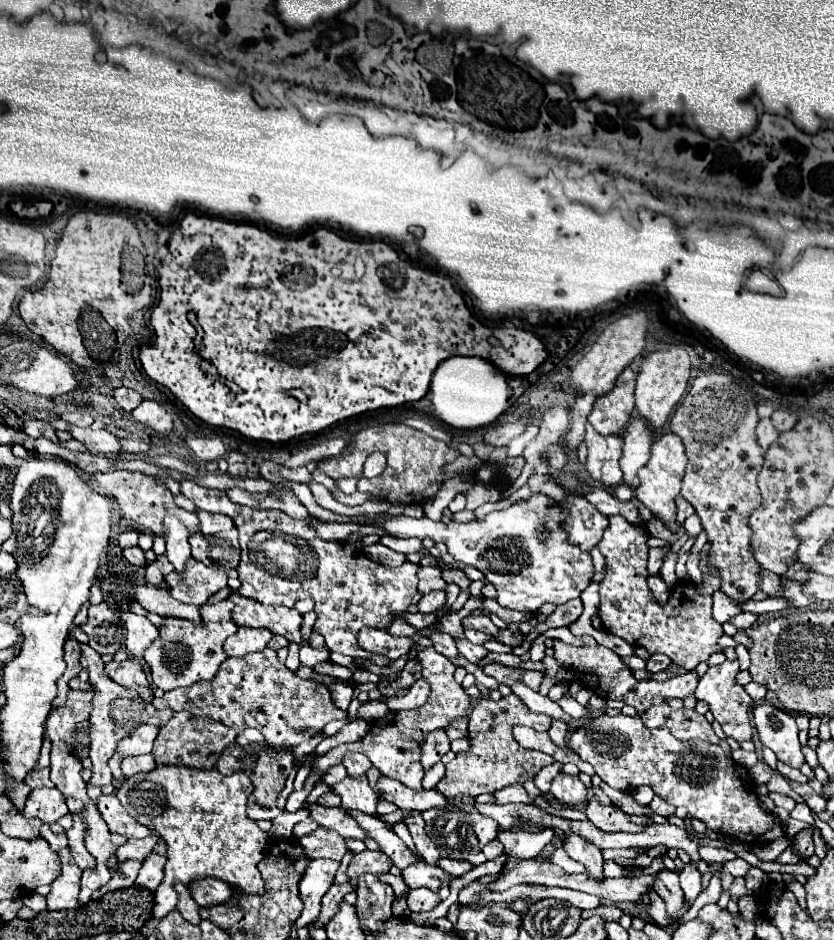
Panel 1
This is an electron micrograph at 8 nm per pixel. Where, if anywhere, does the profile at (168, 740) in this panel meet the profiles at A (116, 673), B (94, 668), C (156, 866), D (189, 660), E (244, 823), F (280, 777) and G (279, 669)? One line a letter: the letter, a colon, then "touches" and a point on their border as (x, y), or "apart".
A: apart
B: touches (169, 720)
C: apart
D: apart
E: touches (186, 766)
F: touches (224, 749)
G: touches (208, 718)

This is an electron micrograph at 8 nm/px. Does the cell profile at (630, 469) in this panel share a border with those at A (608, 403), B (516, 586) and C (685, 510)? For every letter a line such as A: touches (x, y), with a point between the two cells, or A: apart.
A: touches (626, 425)
B: apart
C: apart

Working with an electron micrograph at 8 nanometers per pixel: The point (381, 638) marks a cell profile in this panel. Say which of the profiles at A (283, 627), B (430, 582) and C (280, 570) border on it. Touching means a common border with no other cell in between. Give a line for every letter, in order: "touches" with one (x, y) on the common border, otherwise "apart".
A: apart
B: apart
C: touches (366, 649)

